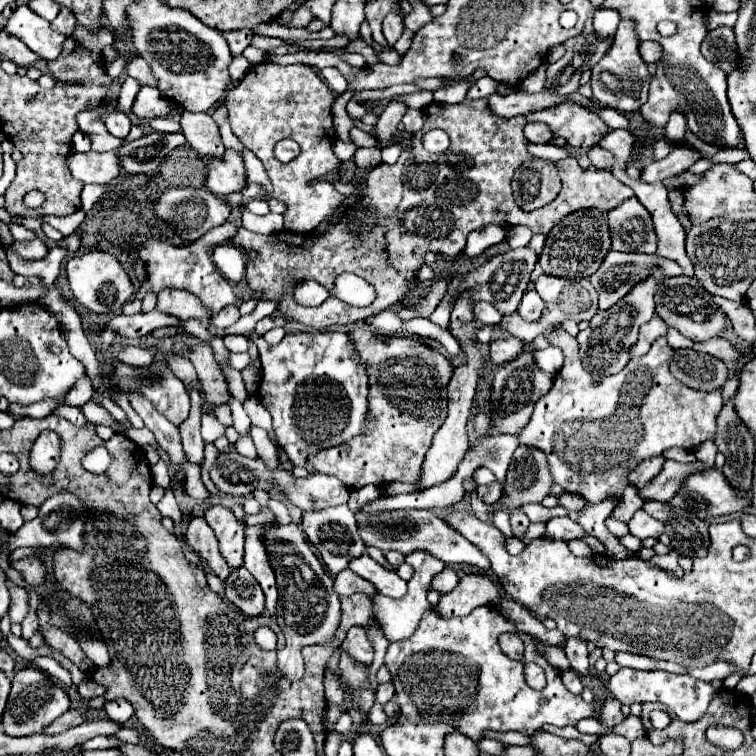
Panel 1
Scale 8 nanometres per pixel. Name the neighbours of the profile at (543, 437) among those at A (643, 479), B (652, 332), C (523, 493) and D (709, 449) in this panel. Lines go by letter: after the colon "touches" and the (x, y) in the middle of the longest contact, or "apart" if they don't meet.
A: touches (639, 463)
B: touches (649, 348)
C: touches (545, 456)
D: touches (702, 442)

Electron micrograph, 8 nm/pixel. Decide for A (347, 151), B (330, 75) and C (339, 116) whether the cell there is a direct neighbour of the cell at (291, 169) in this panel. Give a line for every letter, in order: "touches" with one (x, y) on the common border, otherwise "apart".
A: touches (334, 152)
B: touches (326, 84)
C: touches (332, 118)

